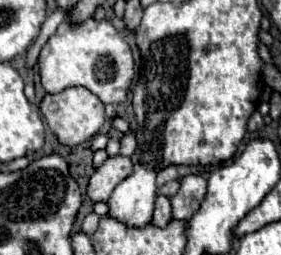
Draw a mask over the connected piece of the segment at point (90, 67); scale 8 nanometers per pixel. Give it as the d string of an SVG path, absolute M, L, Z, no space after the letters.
M66 17L58 31L42 47L38 69L42 87L48 95L56 95L68 87L80 85L92 91L104 105L118 105L128 97L134 77L134 59L130 47L112 23L96 23L94 19L88 19L86 23L74 27Z

